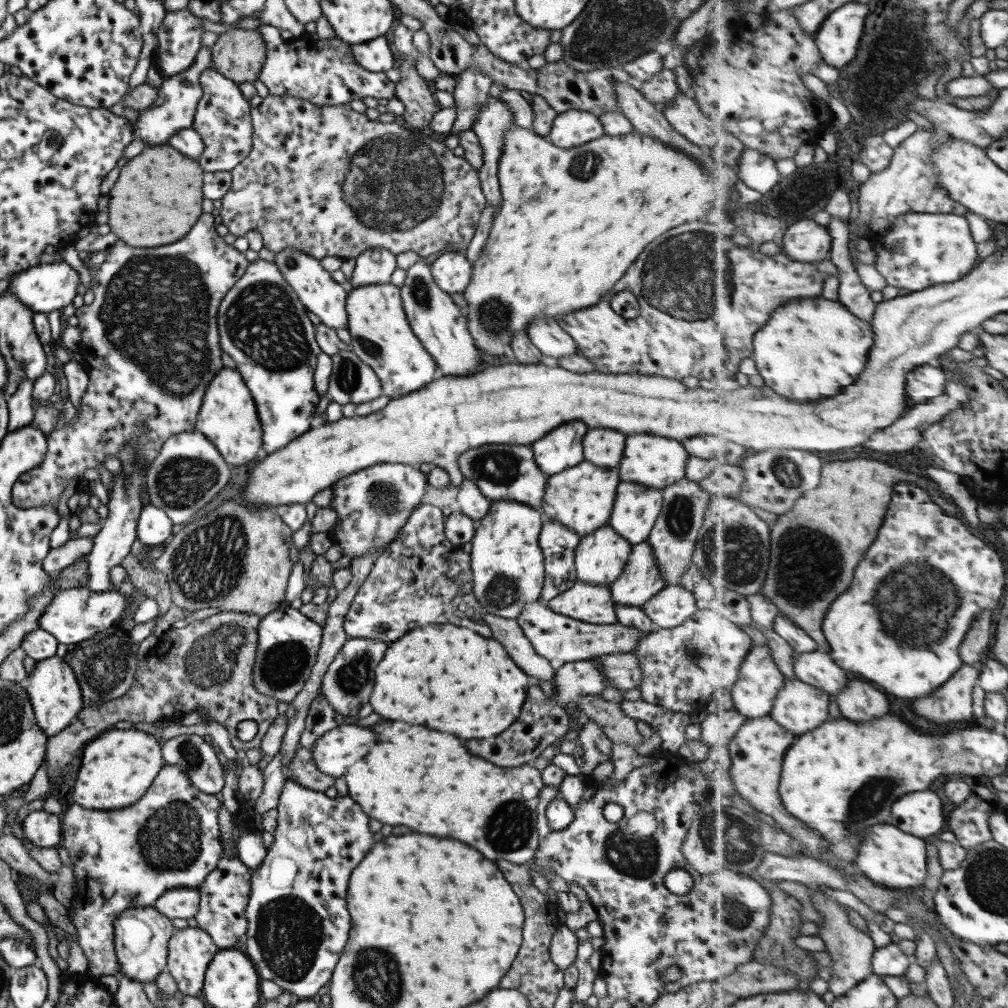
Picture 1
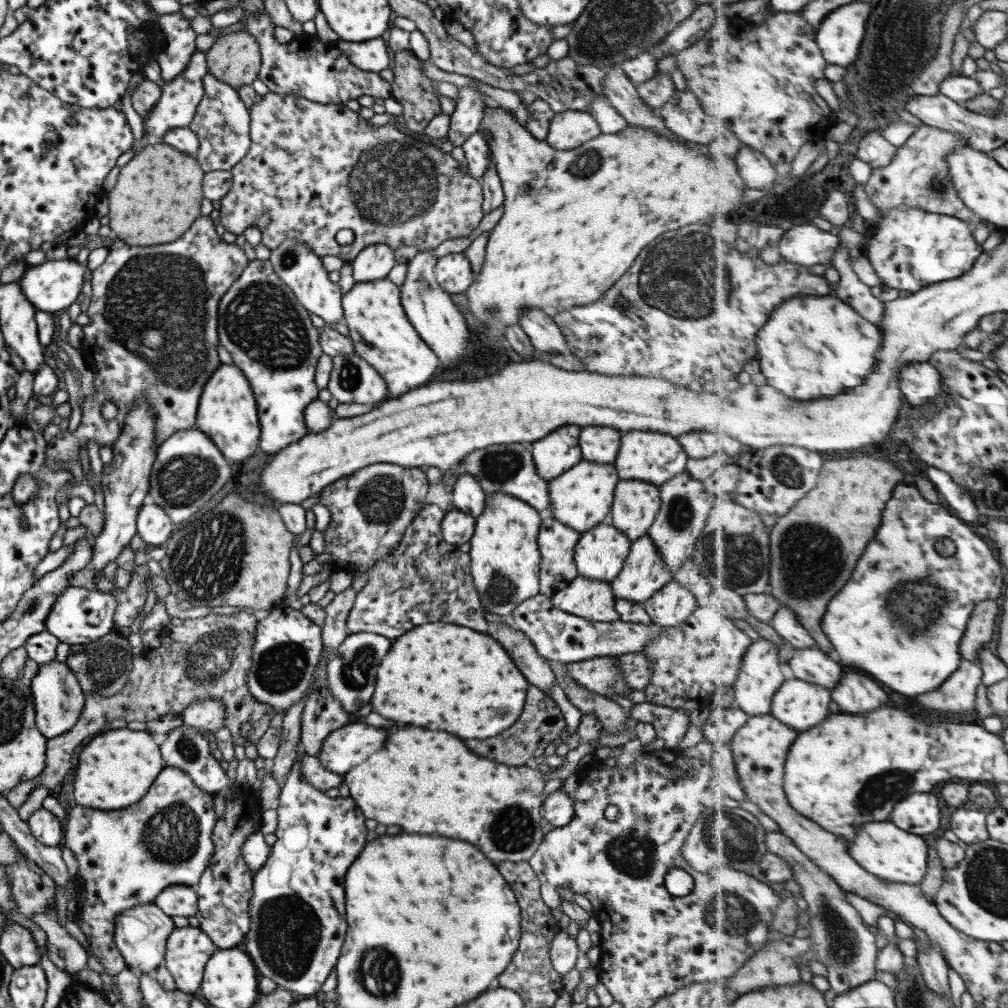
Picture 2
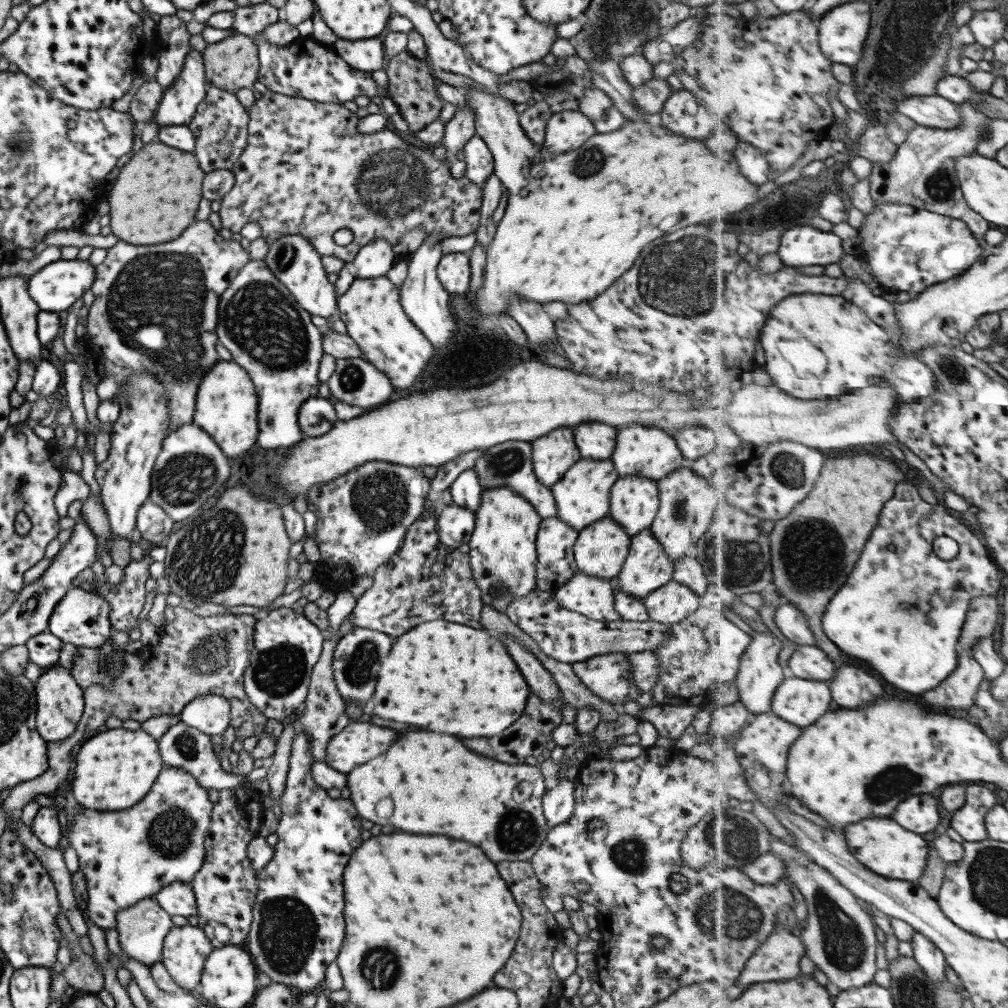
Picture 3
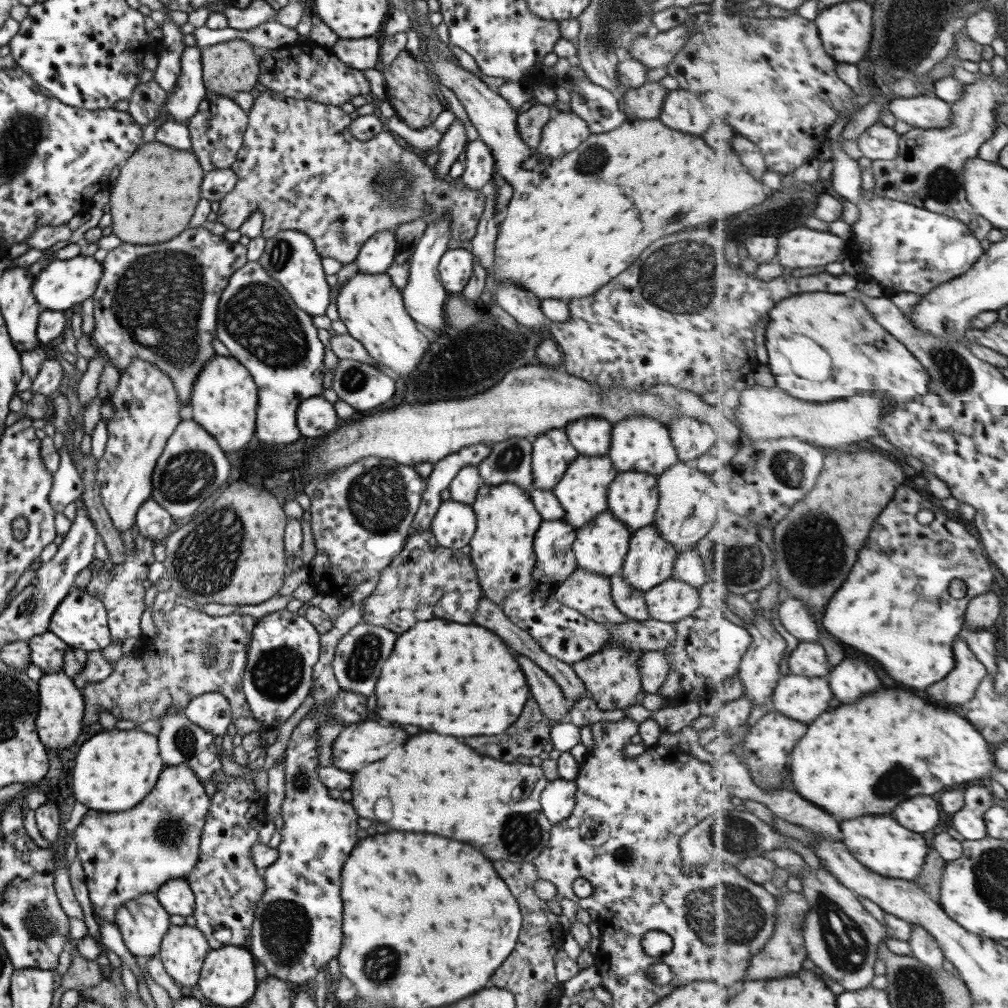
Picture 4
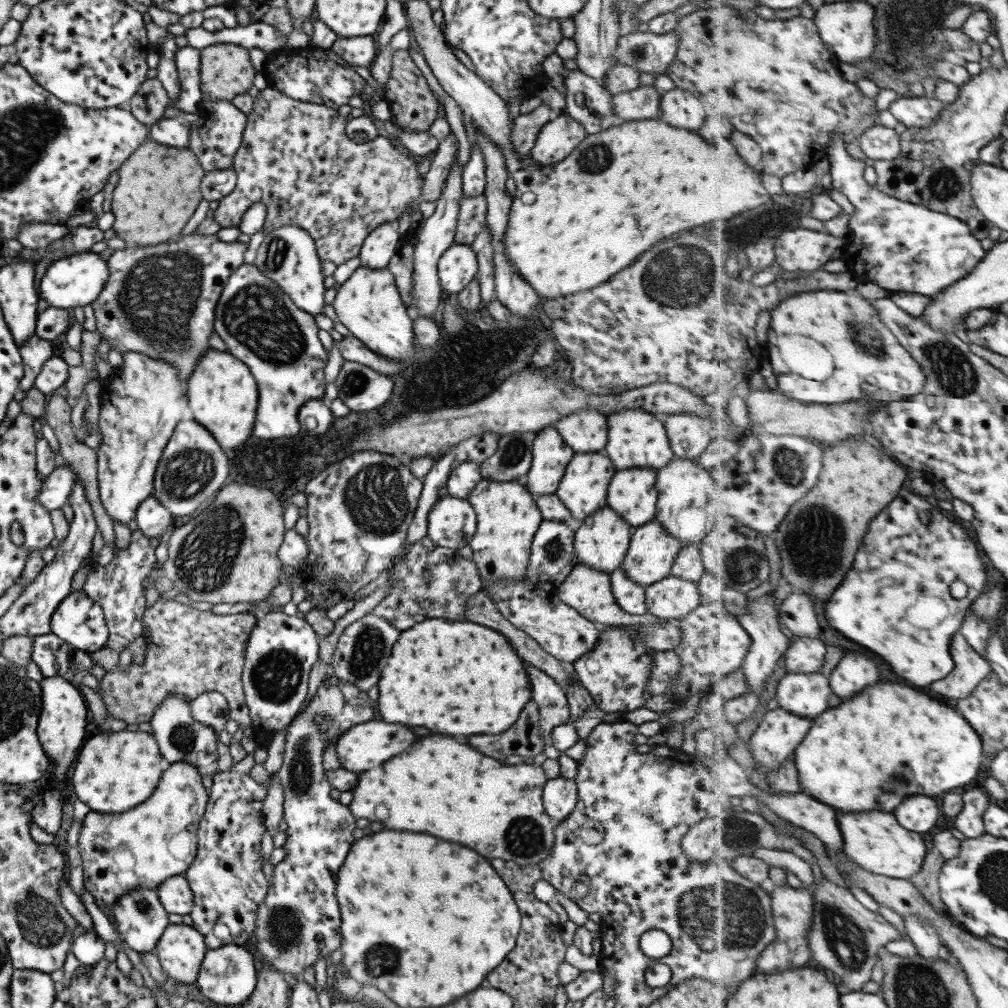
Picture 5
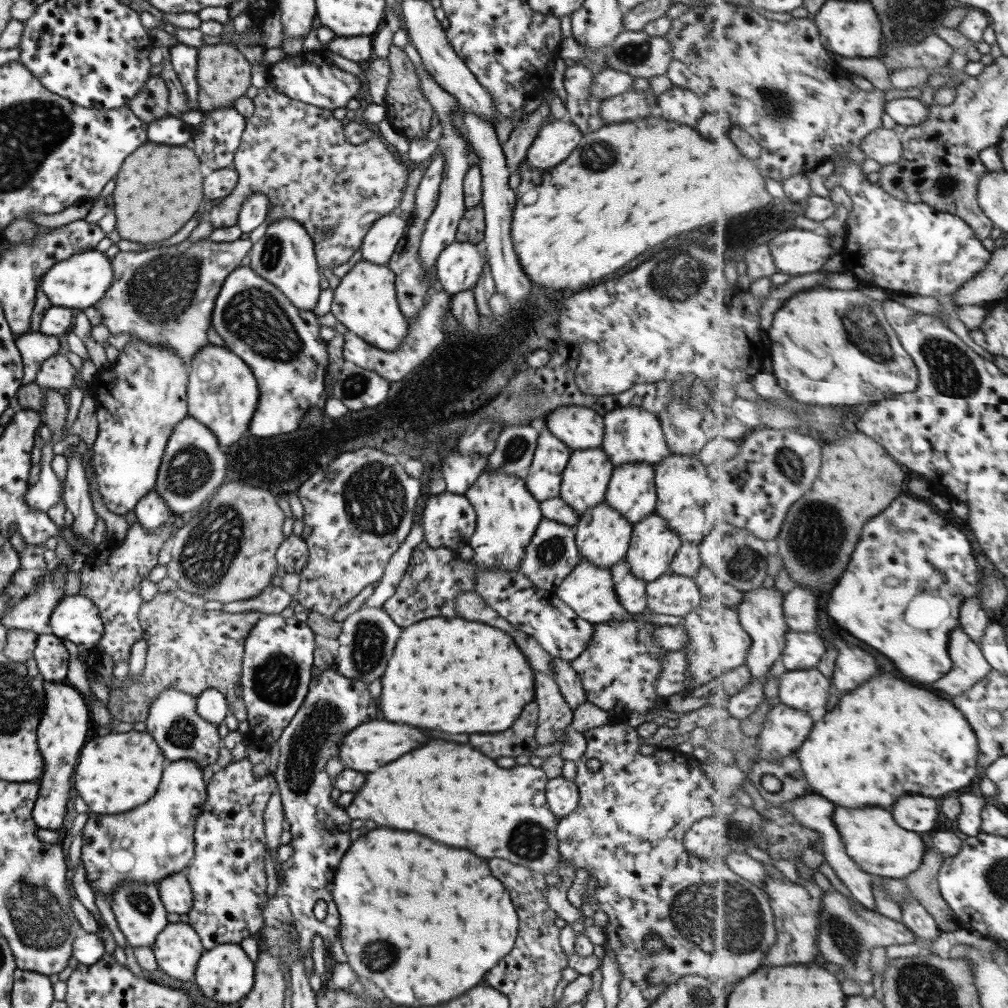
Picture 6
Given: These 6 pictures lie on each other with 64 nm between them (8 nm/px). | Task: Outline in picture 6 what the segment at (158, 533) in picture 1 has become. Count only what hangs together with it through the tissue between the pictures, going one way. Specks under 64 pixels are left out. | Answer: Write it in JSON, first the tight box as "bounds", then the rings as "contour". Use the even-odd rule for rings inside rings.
{"bounds":[132,490,173,531],"contour":[[[153,490],[143,495],[132,508],[132,511],[136,521],[148,531],[152,531],[160,527],[165,521],[173,519],[169,518],[171,511],[167,508],[162,496]]]}

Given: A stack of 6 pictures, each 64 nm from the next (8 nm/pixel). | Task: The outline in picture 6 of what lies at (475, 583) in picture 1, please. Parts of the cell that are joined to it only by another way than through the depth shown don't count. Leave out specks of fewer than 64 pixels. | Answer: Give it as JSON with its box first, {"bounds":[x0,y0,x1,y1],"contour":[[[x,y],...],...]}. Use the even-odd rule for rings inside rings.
{"bounds":[464,470,542,571],"contour":[[[483,470],[477,475],[475,482],[464,492],[464,497],[474,510],[476,519],[474,532],[470,536],[468,545],[473,549],[471,560],[482,564],[487,570],[499,569],[500,571],[519,571],[520,560],[524,548],[536,529],[536,524],[542,519],[539,503],[529,494],[523,479],[515,475],[508,475],[499,470]]]}

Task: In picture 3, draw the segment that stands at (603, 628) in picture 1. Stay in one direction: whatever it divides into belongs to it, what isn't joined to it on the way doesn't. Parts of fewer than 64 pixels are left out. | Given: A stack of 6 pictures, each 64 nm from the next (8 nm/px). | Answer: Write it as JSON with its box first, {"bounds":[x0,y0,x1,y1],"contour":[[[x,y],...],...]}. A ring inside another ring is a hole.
{"bounds":[504,588,670,664],"contour":[[[535,588],[529,595],[515,598],[504,613],[507,618],[526,632],[542,653],[555,660],[572,664],[587,658],[612,652],[635,653],[651,651],[668,639],[670,627],[651,619],[633,622],[623,619],[615,621],[594,621],[575,611],[560,607],[553,600],[552,592]]]}

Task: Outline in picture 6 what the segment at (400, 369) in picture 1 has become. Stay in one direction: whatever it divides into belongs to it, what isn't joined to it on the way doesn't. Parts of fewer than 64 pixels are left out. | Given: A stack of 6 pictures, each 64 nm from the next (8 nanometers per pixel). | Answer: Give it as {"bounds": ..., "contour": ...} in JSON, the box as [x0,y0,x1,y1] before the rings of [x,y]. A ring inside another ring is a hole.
{"bounds":[330,259,409,352],"contour":[[[361,259],[339,279],[339,284],[331,293],[330,312],[347,331],[369,346],[385,352],[393,352],[399,348],[409,332],[409,324],[402,312],[399,312],[394,291],[394,274],[387,265]]]}

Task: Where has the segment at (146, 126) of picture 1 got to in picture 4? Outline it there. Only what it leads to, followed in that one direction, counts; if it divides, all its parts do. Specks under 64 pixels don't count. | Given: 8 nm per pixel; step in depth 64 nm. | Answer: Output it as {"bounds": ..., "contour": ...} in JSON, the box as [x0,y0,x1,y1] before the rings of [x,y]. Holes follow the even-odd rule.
{"bounds":[162,46,206,123],"contour":[[[195,46],[185,47],[179,57],[179,68],[176,88],[172,92],[167,92],[162,111],[168,116],[165,120],[186,123],[187,119],[195,114],[199,103],[206,98],[200,49]]]}

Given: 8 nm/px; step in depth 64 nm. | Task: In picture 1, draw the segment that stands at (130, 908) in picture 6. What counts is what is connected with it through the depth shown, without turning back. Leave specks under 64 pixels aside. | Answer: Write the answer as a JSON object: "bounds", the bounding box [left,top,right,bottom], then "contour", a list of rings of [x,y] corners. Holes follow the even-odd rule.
{"bounds":[112,906,174,984],"contour":[[[155,906],[121,911],[114,917],[112,926],[113,952],[120,968],[116,976],[123,975],[141,984],[154,981],[159,971],[166,966],[168,941],[174,929],[169,919],[163,916]]]}

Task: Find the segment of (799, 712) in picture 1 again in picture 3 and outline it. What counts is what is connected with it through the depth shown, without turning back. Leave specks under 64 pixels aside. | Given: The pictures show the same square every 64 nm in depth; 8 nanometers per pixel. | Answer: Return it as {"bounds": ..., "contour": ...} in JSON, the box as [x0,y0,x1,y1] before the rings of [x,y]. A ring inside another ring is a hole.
{"bounds":[771,677,833,728],"contour":[[[787,677],[775,693],[771,712],[787,722],[807,728],[826,714],[833,700],[829,683]]]}

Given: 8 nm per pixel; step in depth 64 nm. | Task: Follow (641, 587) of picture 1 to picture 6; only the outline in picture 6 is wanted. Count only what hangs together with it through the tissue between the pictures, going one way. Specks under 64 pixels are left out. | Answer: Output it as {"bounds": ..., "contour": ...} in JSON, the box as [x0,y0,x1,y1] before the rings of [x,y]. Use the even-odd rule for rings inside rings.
{"bounds":[624,512,681,582],"contour":[[[653,512],[632,525],[629,548],[624,556],[631,574],[645,582],[669,571],[669,561],[681,545],[665,519]]]}

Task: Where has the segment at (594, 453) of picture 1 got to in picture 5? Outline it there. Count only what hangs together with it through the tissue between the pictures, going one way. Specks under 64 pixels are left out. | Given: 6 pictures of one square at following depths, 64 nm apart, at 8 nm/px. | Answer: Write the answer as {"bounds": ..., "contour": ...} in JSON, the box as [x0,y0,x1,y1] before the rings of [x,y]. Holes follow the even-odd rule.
{"bounds":[552,409,606,453],"contour":[[[593,409],[578,411],[558,418],[552,427],[575,453],[603,452],[606,443],[606,417]]]}

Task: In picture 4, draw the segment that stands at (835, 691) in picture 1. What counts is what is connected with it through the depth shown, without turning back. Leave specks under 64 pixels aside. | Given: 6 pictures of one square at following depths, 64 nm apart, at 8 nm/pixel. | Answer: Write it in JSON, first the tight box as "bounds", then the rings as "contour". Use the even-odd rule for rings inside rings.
{"bounds":[787,642,833,677],"contour":[[[799,642],[787,659],[790,672],[799,676],[829,677],[833,670],[820,642]]]}

